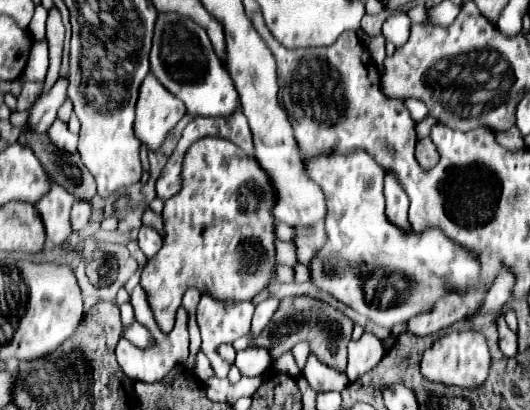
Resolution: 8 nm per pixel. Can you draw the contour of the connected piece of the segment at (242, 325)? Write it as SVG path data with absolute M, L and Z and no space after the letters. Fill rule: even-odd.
M202 293L200 301L198 301L198 307L196 307L196 323L198 323L200 333L202 333L202 351L204 351L204 355L210 360L211 367L217 377L226 378L232 366L218 355L218 347L222 343L234 341L240 335L247 335L250 332L255 307L256 305L250 301L236 303L236 305L228 305L228 303L216 301L208 293Z

